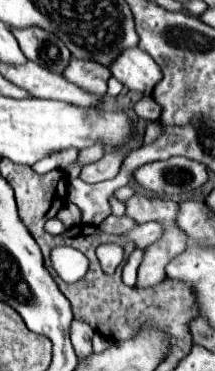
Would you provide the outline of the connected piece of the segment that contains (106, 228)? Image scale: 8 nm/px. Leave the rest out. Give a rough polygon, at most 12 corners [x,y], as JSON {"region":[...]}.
{"region":[[109,215],[97,227],[121,235],[133,227],[133,219]]}

